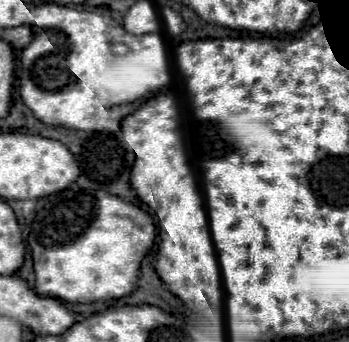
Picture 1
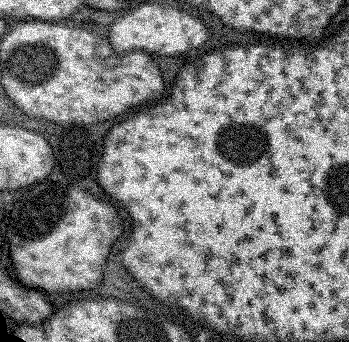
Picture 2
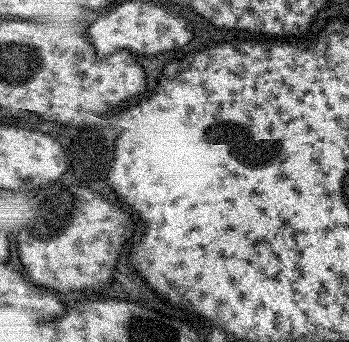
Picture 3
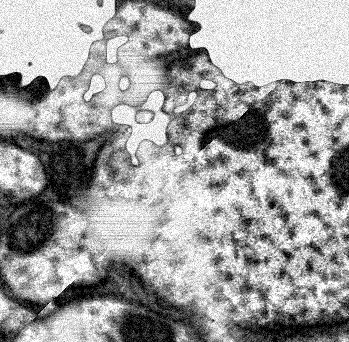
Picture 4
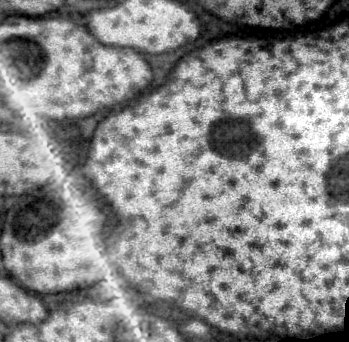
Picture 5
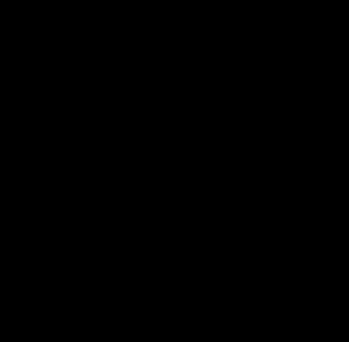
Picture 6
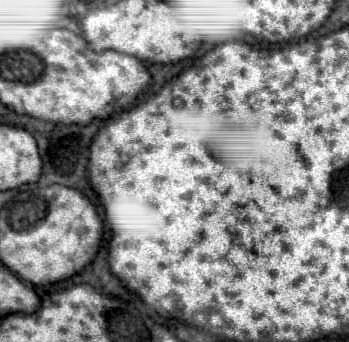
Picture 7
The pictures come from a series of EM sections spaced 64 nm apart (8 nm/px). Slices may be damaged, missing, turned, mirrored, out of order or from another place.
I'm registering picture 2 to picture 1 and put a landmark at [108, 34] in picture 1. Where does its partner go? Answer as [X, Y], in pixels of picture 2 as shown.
[98, 49]

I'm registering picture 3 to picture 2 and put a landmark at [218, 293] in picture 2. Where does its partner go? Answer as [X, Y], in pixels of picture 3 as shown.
[232, 295]

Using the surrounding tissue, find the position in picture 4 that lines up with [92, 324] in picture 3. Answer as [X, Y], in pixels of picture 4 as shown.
[90, 322]

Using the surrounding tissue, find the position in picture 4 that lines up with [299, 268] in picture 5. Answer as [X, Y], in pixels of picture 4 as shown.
[305, 258]

